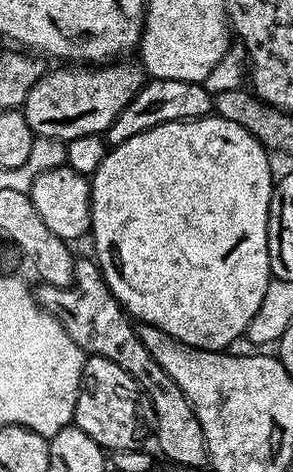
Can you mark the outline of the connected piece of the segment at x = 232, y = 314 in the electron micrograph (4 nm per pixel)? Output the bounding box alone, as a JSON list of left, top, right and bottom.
[90,114,274,351]

